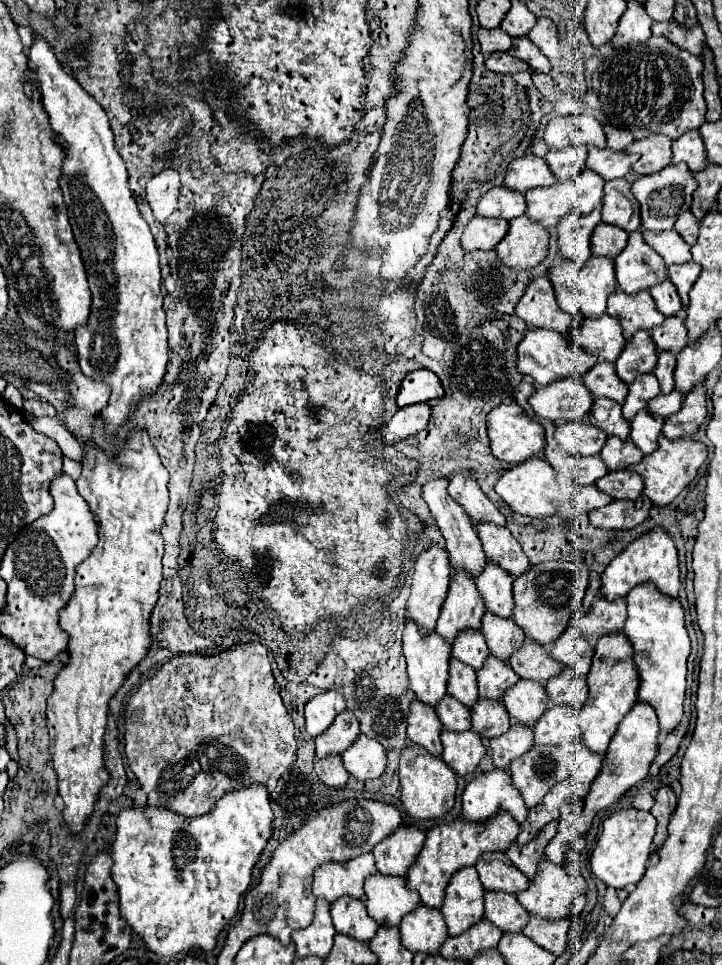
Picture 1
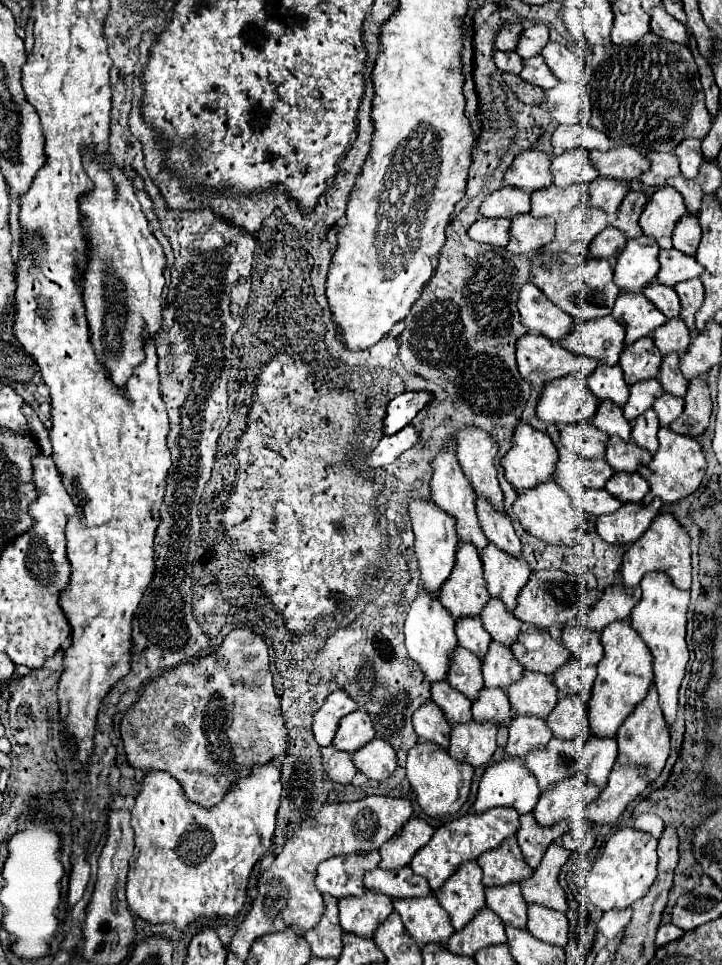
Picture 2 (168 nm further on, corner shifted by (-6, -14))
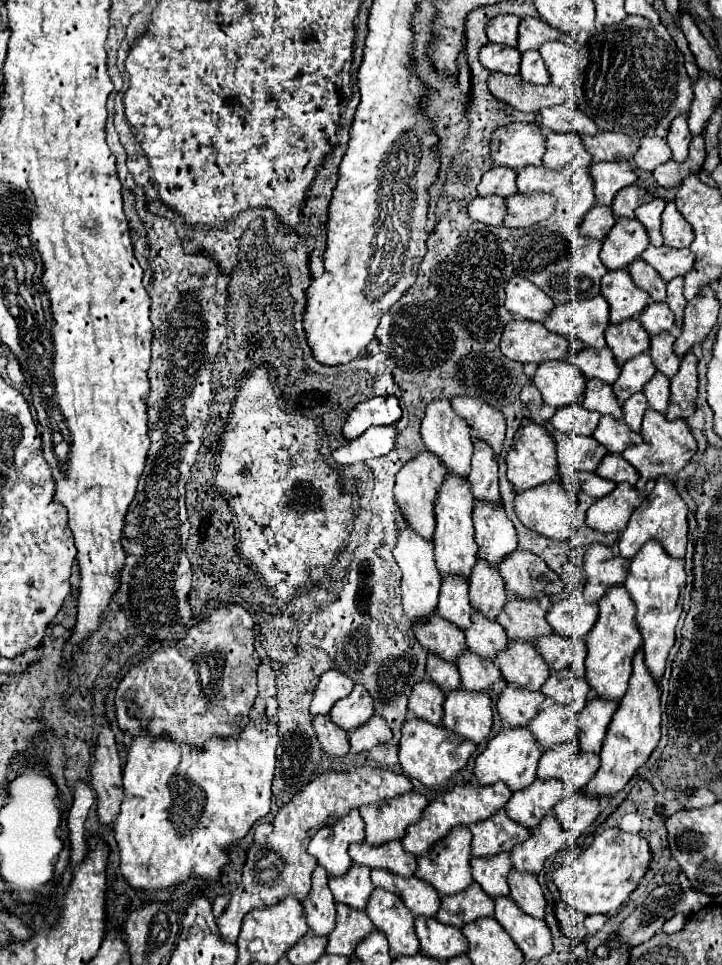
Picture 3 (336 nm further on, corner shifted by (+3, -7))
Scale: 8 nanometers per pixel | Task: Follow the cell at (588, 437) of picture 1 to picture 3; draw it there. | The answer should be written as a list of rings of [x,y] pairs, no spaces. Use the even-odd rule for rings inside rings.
[[[572,403],[572,407],[560,407],[552,415],[552,425],[554,429],[562,433],[576,433],[576,435],[592,435],[598,421],[600,413],[584,409],[582,403]]]

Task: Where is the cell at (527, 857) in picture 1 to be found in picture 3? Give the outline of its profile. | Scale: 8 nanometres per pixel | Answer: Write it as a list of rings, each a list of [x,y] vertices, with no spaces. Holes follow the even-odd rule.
[[[536,779],[532,787],[524,787],[512,793],[512,797],[506,803],[506,813],[516,823],[534,831],[540,819],[548,811],[554,811],[554,805],[560,801],[560,797],[562,797],[562,783],[558,779],[548,781]]]

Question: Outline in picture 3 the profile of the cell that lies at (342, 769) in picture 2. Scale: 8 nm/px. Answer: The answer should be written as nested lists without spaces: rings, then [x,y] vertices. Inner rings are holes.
[[[316,715],[314,729],[324,753],[330,753],[334,757],[344,757],[350,751],[348,733],[342,727],[336,727],[330,715]]]

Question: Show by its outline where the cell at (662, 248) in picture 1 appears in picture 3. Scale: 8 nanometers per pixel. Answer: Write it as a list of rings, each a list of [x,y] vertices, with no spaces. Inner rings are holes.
[[[648,245],[644,255],[640,255],[640,257],[648,265],[652,265],[666,283],[678,275],[686,275],[694,265],[690,249],[672,249],[666,245],[662,245],[662,247]]]

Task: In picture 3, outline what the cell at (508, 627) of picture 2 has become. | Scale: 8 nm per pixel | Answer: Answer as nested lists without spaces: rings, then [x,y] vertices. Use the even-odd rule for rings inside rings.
[[[476,555],[476,567],[472,567],[470,579],[470,605],[474,611],[484,613],[488,619],[496,619],[506,603],[504,579],[498,571],[492,571],[484,559]]]

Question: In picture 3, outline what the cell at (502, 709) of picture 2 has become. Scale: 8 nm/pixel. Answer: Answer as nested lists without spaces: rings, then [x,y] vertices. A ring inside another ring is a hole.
[[[468,649],[460,655],[456,667],[462,677],[462,687],[468,691],[490,691],[492,683],[500,679],[500,669],[494,661],[488,663],[488,659],[480,659],[480,655],[472,655]]]

